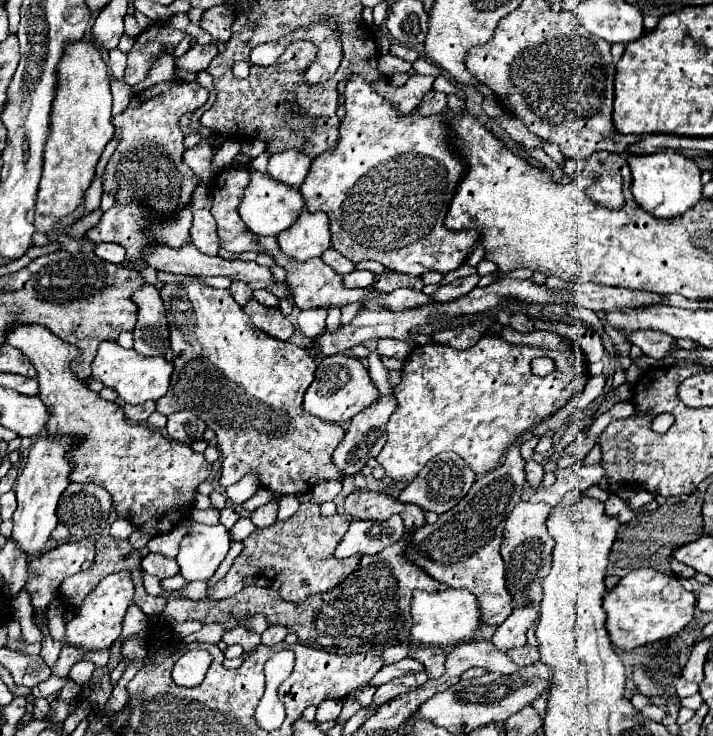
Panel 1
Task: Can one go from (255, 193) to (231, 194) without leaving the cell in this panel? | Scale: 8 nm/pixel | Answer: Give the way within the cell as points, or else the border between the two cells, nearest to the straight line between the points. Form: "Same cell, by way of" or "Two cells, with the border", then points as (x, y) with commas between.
Two cells, with the border (249, 169), (249, 184), (248, 187), (245, 187), (245, 192), (237, 211), (247, 229), (254, 233), (254, 235)

